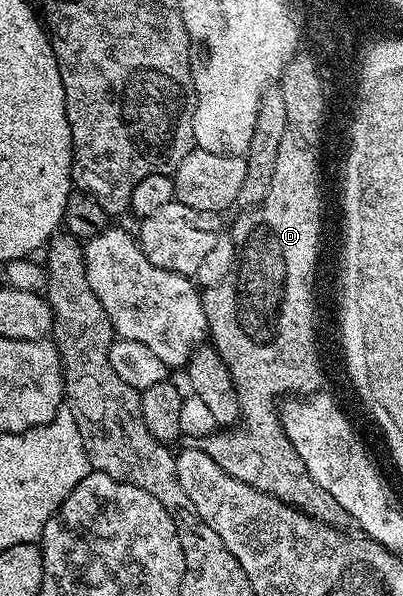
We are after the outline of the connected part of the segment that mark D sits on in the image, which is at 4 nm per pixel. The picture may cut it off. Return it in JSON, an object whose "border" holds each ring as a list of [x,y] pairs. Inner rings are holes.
{"border":[[[288,130],[285,138],[281,138],[281,147],[277,150],[277,162],[273,170],[273,182],[265,194],[263,203],[250,210],[240,211],[241,214],[236,218],[235,225],[229,228],[229,235],[234,238],[237,245],[237,259],[233,270],[217,286],[202,289],[203,309],[207,319],[210,343],[223,359],[224,366],[231,372],[235,387],[245,390],[245,424],[247,420],[247,428],[231,426],[226,430],[216,430],[210,436],[198,437],[197,447],[205,454],[209,454],[209,458],[213,458],[213,462],[217,462],[221,466],[221,470],[225,470],[225,474],[229,474],[257,490],[268,492],[270,496],[285,501],[292,508],[304,512],[306,516],[320,520],[323,524],[329,524],[332,528],[343,530],[348,527],[346,524],[349,524],[347,512],[341,506],[341,502],[337,502],[337,498],[333,498],[333,494],[325,494],[325,490],[321,490],[321,486],[317,486],[317,482],[313,482],[313,474],[309,474],[309,470],[305,470],[305,462],[301,462],[301,454],[297,454],[297,450],[293,448],[293,442],[289,442],[283,425],[279,423],[277,400],[275,404],[275,396],[279,396],[278,398],[310,396],[324,387],[323,364],[319,361],[319,344],[315,341],[315,267],[319,264],[319,235],[323,232],[323,192],[319,189],[319,160],[315,157],[315,151],[313,145],[305,138],[301,138],[301,134],[296,132]]]}

